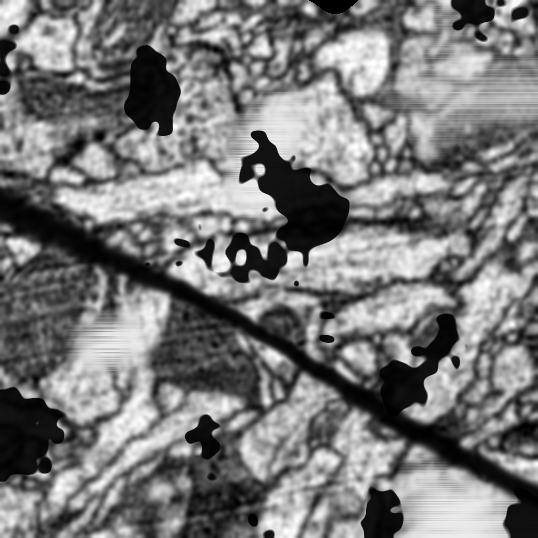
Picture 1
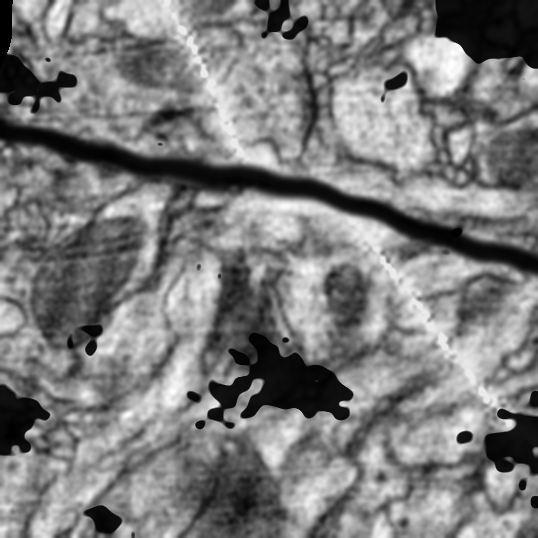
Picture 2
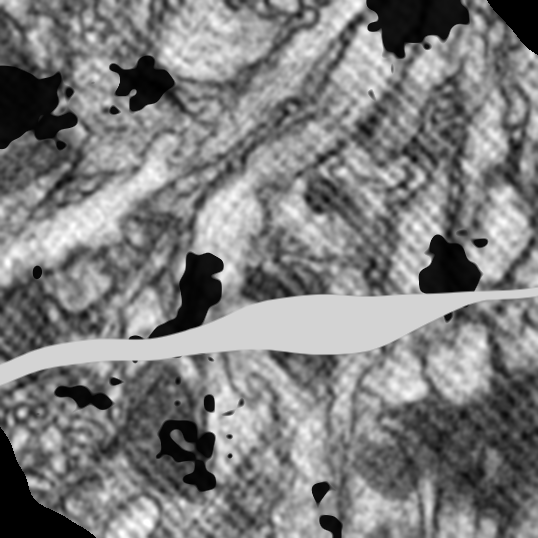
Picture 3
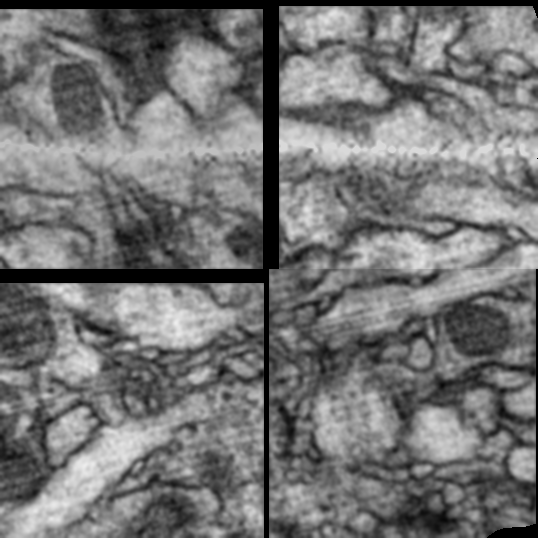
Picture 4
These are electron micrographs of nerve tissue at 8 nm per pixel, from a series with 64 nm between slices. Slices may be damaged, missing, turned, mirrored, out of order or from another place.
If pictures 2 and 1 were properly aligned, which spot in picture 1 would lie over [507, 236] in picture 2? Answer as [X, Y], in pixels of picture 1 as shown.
[456, 213]

